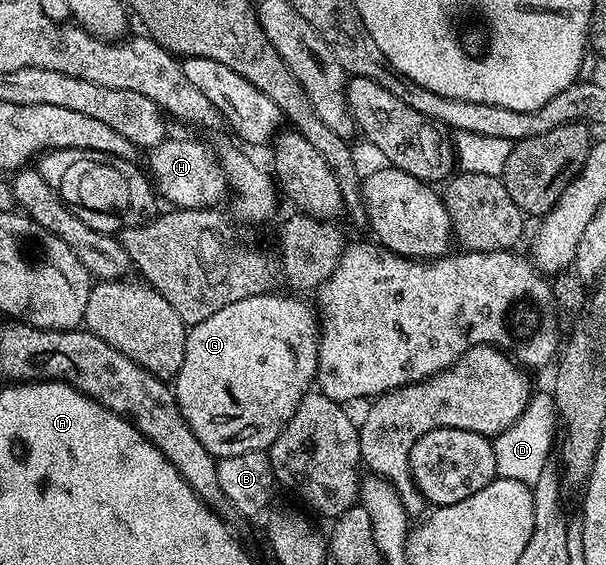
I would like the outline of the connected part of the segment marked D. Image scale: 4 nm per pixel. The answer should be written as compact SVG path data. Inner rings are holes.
M535 392L531 396L530 402L524 407L520 417L493 438L498 477L516 479L520 483L532 487L536 483L536 479L540 479L544 467L551 464L550 448L553 445L555 448L556 430L559 425L558 411L554 407L553 392Z

